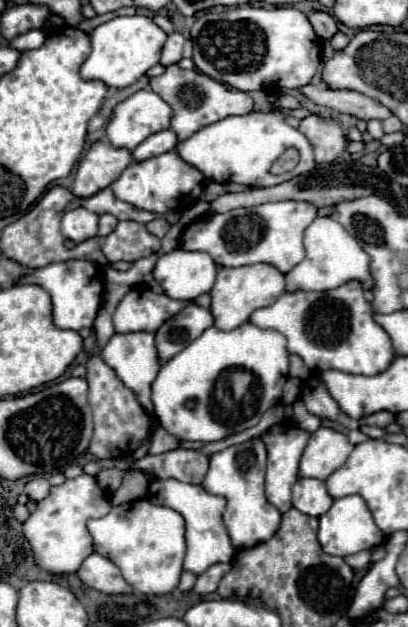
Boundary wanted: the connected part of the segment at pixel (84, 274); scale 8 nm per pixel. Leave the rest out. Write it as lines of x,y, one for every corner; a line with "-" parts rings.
68,260
68,262
48,264
44,268
38,268
38,270
32,270
30,274
20,276
16,284
38,284
44,290
48,290
54,304
54,324
58,328
68,328
68,330
92,328
98,308
102,304
102,292
104,292
102,272
88,260

